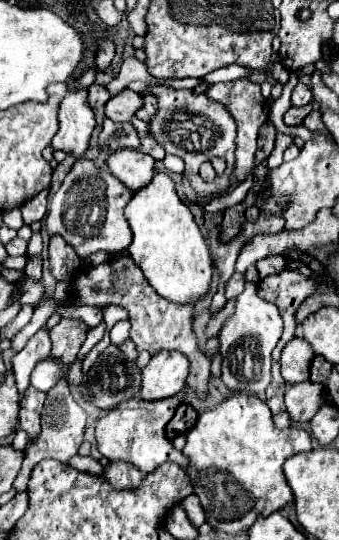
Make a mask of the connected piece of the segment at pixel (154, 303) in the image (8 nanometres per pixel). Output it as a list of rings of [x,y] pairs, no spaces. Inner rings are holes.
[[[121,257],[121,259],[109,259],[103,265],[97,267],[87,267],[83,269],[71,283],[69,287],[69,297],[75,301],[75,305],[93,305],[93,307],[109,307],[109,305],[119,305],[127,309],[129,313],[129,339],[135,343],[137,351],[149,351],[151,355],[159,353],[161,349],[177,349],[189,359],[189,377],[187,377],[187,387],[195,391],[197,397],[205,399],[207,383],[209,383],[209,365],[211,361],[203,355],[203,351],[197,345],[197,337],[191,329],[193,323],[193,305],[175,305],[171,301],[165,301],[155,293],[155,289],[147,283],[143,277],[143,271],[131,261],[131,257]]]

